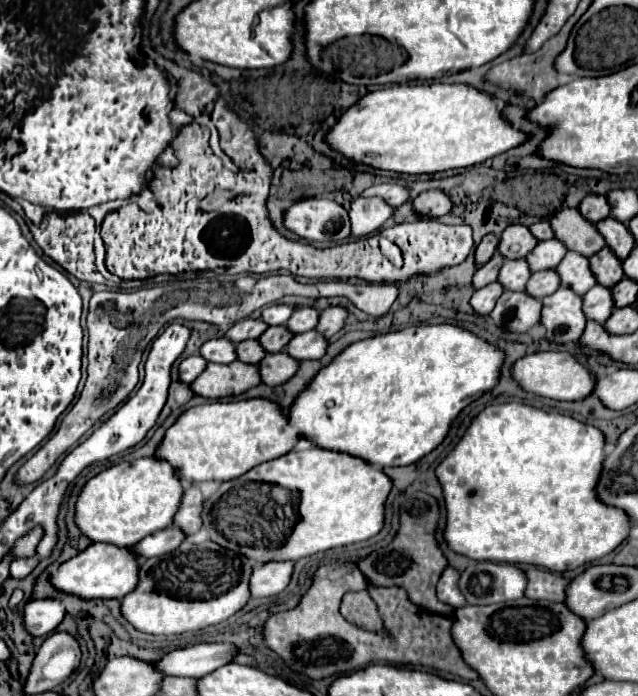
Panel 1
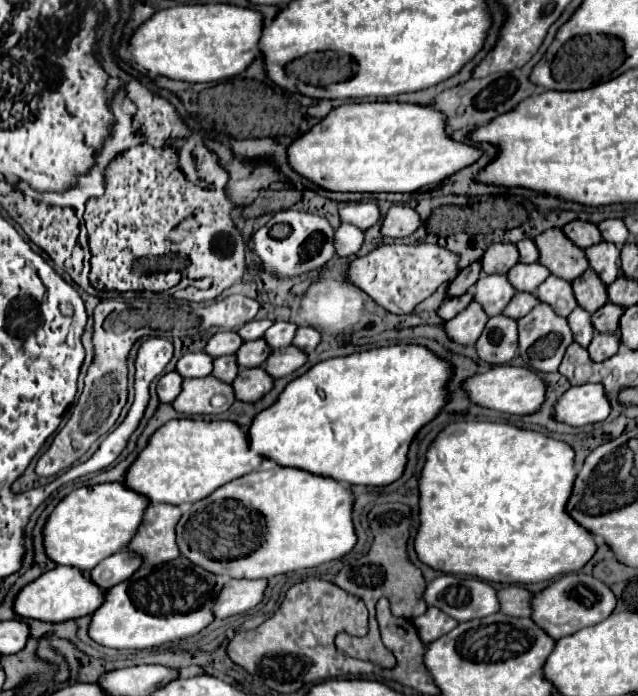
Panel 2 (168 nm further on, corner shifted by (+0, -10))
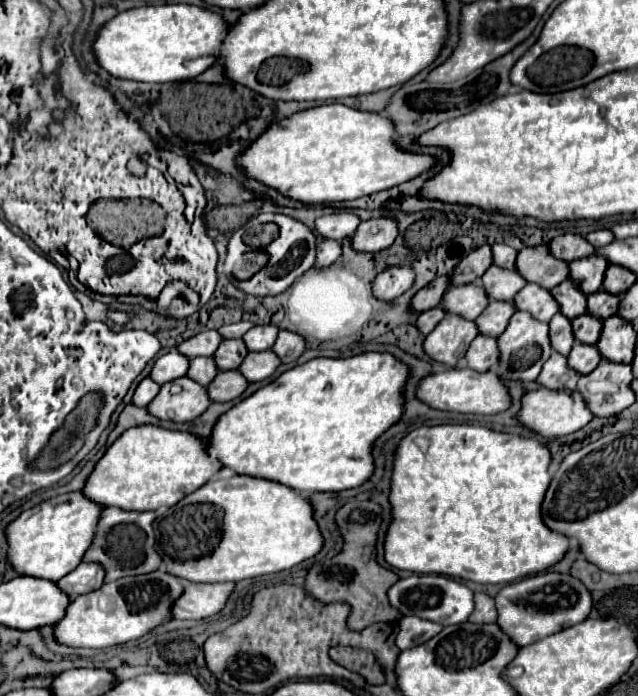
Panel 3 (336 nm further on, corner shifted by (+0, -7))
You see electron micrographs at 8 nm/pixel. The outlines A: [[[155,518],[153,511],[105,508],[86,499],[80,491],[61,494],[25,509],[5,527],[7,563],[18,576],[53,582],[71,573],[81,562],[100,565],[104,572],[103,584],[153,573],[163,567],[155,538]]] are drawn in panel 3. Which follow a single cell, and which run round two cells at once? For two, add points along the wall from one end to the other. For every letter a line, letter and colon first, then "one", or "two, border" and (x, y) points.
A: two, border (106, 508), (98, 515), (93, 539), (82, 555), (82, 561)

